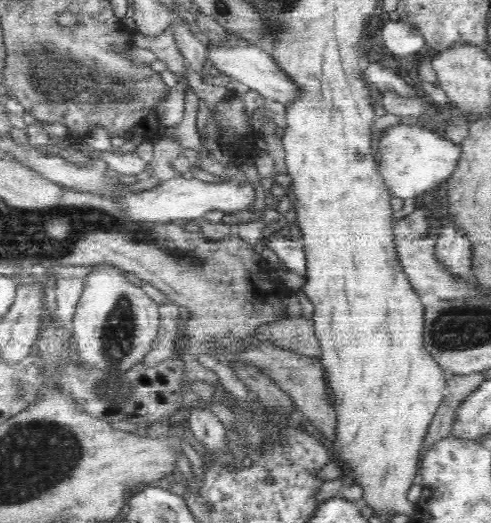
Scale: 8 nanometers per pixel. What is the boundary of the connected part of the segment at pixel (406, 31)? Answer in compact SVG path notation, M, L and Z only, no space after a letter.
M403 21L386 22L382 28L384 45L399 56L416 53L426 45L425 37L412 24Z

